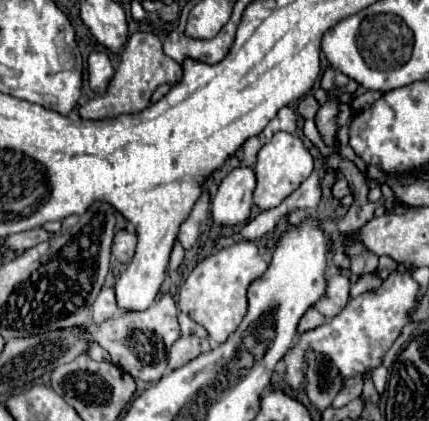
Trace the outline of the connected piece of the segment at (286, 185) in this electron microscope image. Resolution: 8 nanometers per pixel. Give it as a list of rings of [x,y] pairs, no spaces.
[[[276,132],[272,140],[258,150],[258,158],[254,164],[254,172],[258,180],[254,190],[254,204],[260,210],[276,208],[286,196],[290,196],[310,176],[312,168],[314,168],[312,154],[304,148],[302,140],[288,132]]]

